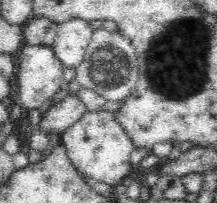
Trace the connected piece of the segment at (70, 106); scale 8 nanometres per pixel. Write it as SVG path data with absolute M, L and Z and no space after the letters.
M68 94L41 114L39 130L49 132L49 134L64 133L85 114L85 111L85 105L79 100L79 97Z

